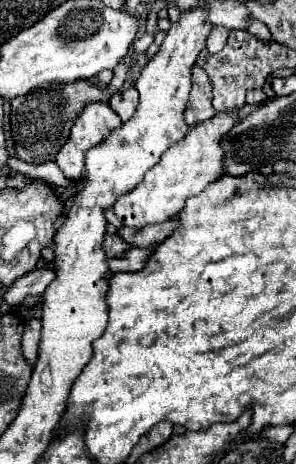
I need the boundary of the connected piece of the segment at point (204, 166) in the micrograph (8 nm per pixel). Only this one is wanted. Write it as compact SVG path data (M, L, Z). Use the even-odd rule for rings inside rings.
M217 113L209 121L195 125L185 137L185 141L179 141L177 145L171 145L161 161L149 169L145 175L145 181L137 185L137 189L129 191L125 197L119 197L113 205L113 211L121 225L127 227L145 227L145 225L157 225L163 221L173 219L185 205L187 197L201 193L209 183L213 183L217 177L223 175L221 171L221 137L235 125L237 113Z

